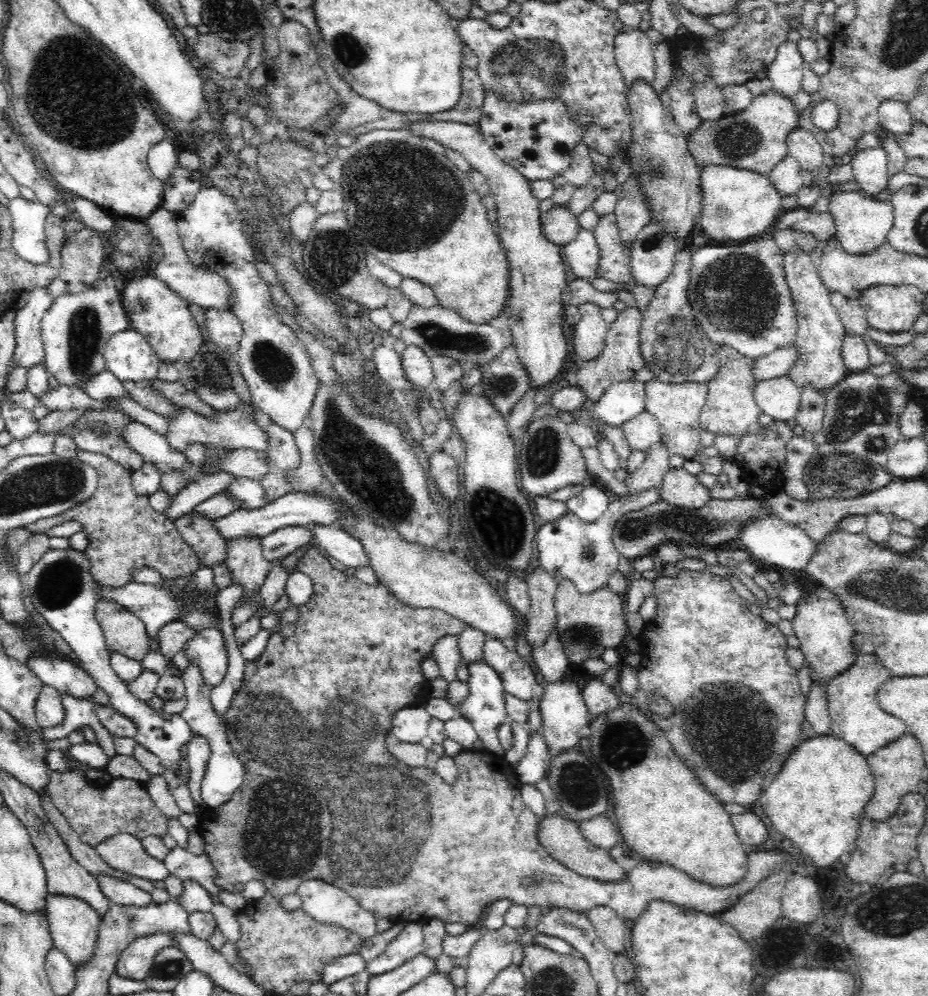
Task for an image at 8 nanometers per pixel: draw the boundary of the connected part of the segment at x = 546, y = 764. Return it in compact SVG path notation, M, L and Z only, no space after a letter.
M534 732L528 738L526 754L522 756L518 766L515 767L516 777L521 784L536 785L543 780L552 762L548 754L548 747L542 732Z

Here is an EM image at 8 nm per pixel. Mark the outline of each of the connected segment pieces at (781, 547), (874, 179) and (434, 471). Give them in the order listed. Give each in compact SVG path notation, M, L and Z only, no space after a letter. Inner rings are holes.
M776 516L750 519L738 533L737 538L744 544L746 552L764 566L777 566L784 570L803 570L817 545L802 528L790 526Z
M882 147L867 148L856 152L850 166L854 180L868 197L874 197L886 189L888 182L886 151Z
M438 450L428 459L430 465L430 478L436 487L448 502L456 502L460 494L460 478L458 478L459 466L451 456Z

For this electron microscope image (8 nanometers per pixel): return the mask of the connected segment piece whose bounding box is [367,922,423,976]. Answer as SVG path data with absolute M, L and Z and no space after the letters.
M408 922L401 933L391 940L380 957L367 964L371 976L390 972L408 962L410 958L423 953L423 925Z

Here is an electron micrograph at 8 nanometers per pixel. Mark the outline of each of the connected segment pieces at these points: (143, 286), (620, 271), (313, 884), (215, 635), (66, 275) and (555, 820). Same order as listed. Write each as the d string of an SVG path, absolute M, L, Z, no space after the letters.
M157 276L133 279L121 294L130 328L144 336L161 363L190 363L203 344L202 332L188 310L188 302L180 298Z
M613 212L600 218L593 229L593 235L599 246L599 274L612 282L630 283L629 254L632 244L621 244Z
M311 879L298 886L297 894L302 899L300 911L320 923L342 925L363 941L377 932L377 918L336 886Z
M212 626L188 639L181 650L200 671L204 684L212 689L226 676L228 655L224 644L222 632Z
M85 226L76 234L64 237L59 248L59 265L55 275L48 283L47 292L56 300L60 294L79 294L82 290L92 289L100 281L100 272L106 268L106 252L98 231Z
M562 814L551 816L551 818L544 815L540 819L536 834L538 841L546 849L546 852L576 874L602 883L618 883L627 878L627 872L612 859L609 851L593 846L586 841L582 831L580 831L579 824L569 820Z

